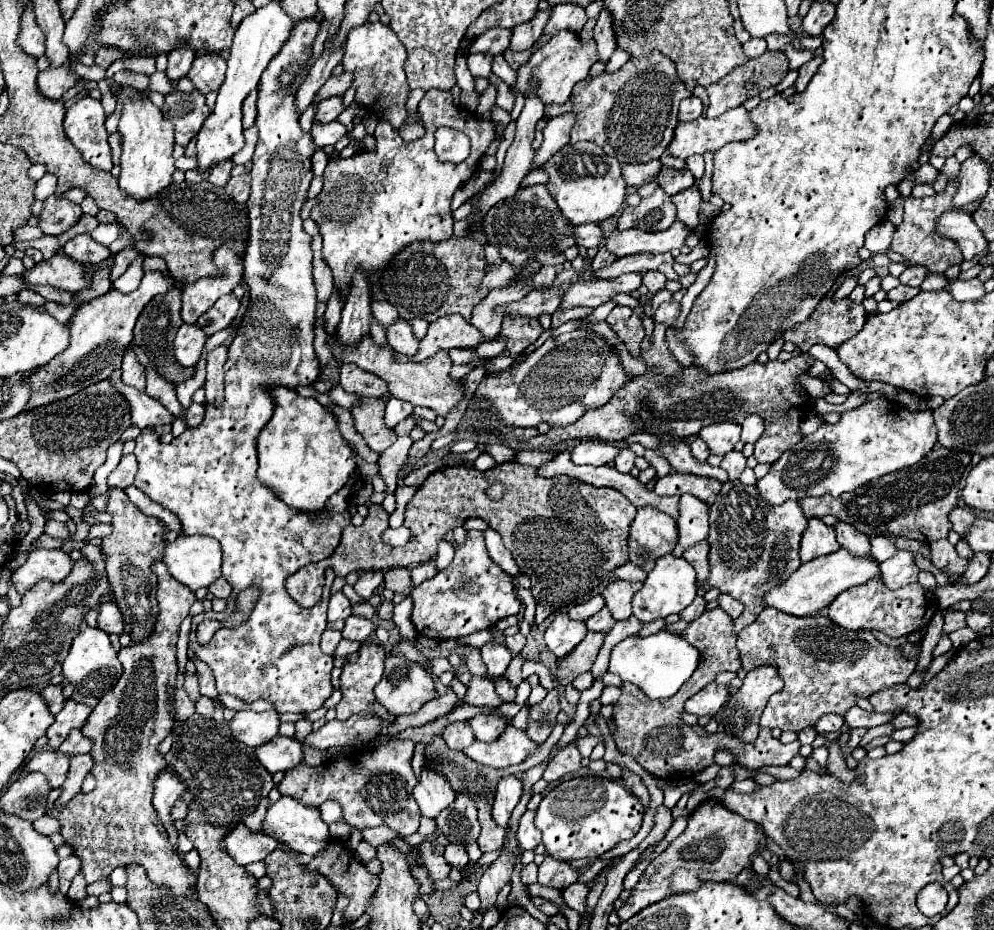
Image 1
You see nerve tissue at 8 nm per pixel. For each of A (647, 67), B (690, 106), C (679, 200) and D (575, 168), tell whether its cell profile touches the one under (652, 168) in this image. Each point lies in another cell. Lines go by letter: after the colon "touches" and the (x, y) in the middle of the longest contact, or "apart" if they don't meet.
A: touches (639, 163)
B: apart
C: apart
D: touches (623, 177)

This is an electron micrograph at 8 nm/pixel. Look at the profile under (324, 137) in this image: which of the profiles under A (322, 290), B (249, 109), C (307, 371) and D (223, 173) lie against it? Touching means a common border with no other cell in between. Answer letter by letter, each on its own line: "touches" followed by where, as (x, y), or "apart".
A: apart
B: apart
C: touches (313, 140)
D: apart

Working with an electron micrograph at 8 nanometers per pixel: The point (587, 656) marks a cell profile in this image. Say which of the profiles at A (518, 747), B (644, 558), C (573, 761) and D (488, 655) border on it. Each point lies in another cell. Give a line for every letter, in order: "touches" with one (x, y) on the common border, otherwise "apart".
A: apart
B: apart
C: apart
D: apart

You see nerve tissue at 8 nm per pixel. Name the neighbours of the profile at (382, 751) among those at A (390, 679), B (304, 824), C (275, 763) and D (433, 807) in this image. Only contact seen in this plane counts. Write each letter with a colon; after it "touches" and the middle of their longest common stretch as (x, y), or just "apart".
A: apart
B: touches (301, 802)
C: touches (293, 767)
D: touches (415, 799)

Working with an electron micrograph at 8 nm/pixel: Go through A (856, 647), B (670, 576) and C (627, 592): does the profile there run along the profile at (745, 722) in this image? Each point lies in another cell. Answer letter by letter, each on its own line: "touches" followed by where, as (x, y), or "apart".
A: touches (775, 693)
B: apart
C: apart

